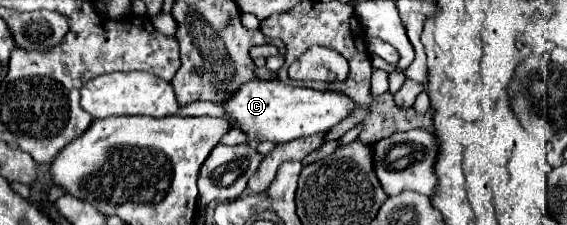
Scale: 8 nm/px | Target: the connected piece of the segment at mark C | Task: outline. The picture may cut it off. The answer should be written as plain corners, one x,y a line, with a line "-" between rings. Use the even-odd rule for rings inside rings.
252,80
250,84
244,84
230,100
226,100
224,110
232,114
242,132
248,136
248,140
270,140
276,144
284,144
296,138
312,136
316,132
326,132
344,118
348,118
356,102
346,96
344,92
334,90
312,90
302,86
288,86
280,80

